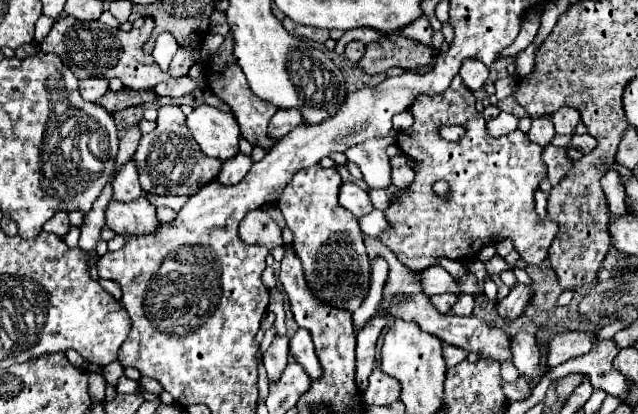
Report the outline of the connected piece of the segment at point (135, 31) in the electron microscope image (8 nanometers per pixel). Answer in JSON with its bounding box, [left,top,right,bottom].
[40,16,192,90]

